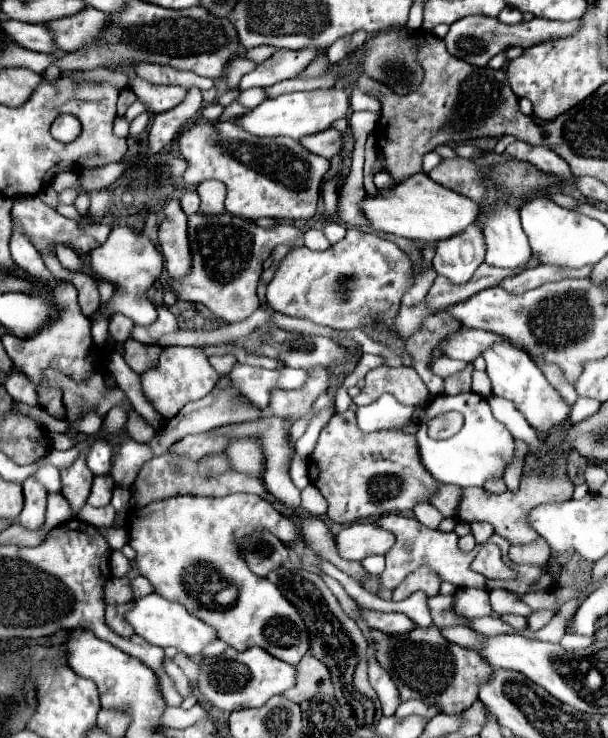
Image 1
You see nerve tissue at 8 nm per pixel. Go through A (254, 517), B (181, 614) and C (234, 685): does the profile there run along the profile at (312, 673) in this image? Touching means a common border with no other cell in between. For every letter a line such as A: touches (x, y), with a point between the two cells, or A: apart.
A: touches (301, 658)
B: apart
C: touches (294, 680)

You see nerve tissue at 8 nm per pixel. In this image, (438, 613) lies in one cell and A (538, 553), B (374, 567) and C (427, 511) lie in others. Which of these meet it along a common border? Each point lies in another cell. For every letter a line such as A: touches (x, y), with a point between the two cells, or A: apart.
A: apart
B: apart
C: apart

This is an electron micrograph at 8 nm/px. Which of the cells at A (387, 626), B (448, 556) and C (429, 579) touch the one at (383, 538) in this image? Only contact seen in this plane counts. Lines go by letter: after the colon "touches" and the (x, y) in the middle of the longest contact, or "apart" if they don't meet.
A: apart
B: touches (387, 531)
C: apart

